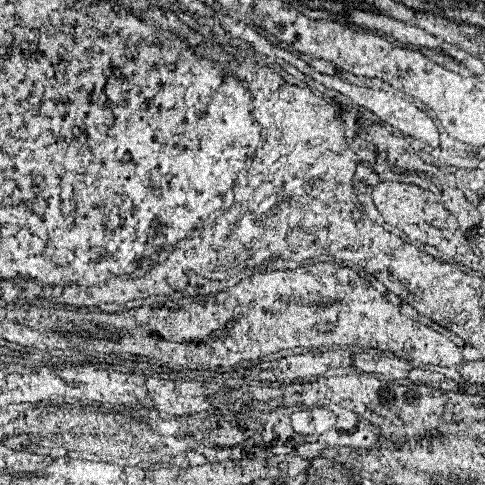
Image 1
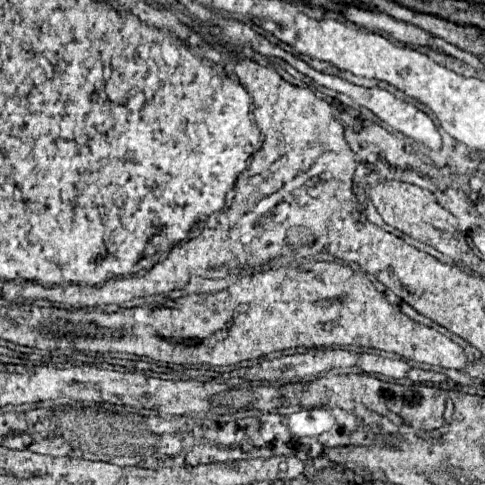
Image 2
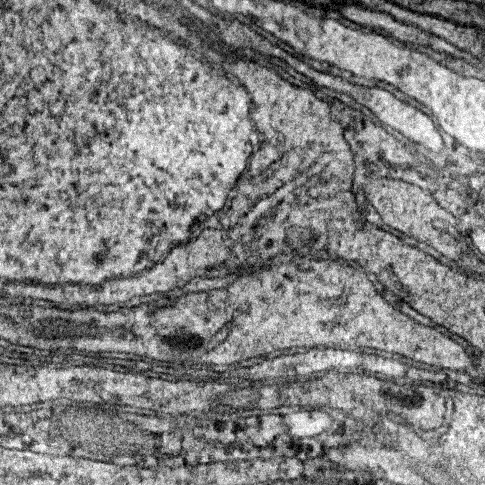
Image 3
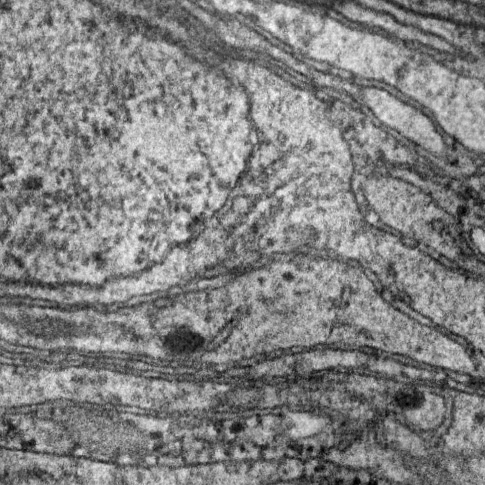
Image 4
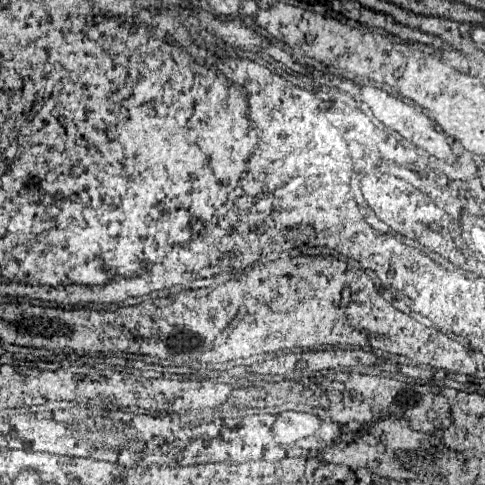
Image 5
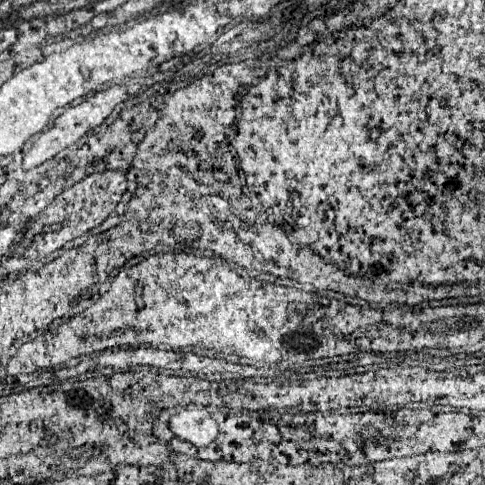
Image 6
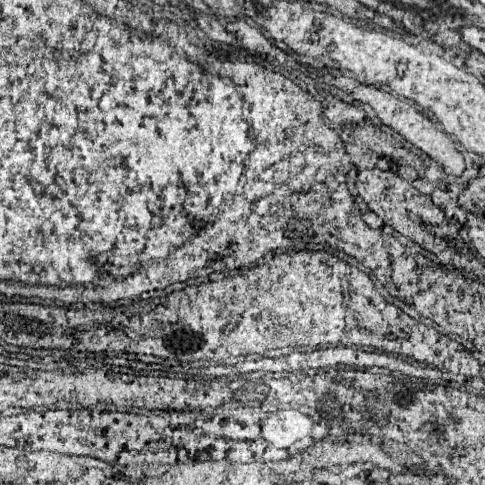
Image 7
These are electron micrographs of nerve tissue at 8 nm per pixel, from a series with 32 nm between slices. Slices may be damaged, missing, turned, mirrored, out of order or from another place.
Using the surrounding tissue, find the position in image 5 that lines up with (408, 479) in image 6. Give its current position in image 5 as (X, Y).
(76, 479)

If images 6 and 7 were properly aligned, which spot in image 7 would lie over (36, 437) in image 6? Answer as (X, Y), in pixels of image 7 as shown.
(448, 437)

